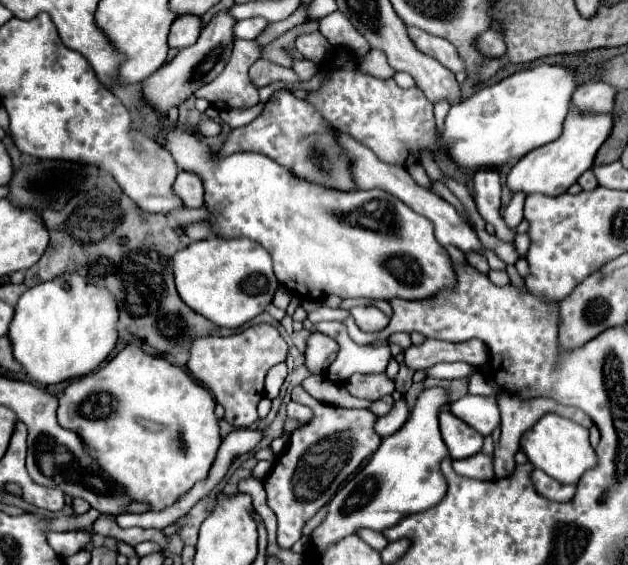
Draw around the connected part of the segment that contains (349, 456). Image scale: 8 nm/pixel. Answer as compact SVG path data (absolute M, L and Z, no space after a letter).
M294 387L292 389L292 401L308 405L314 411L314 419L296 429L290 435L290 443L284 451L284 455L280 455L274 461L272 473L266 477L264 481L264 489L268 493L268 505L272 507L272 511L278 517L278 545L280 547L292 547L300 537L302 537L302 527L306 525L308 519L312 519L320 507L324 507L334 493L338 491L338 487L354 473L360 469L360 465L372 457L376 453L376 449L380 447L380 435L374 431L374 423L376 423L376 415L370 413L368 409L342 409L342 407L330 407L324 405L316 399L312 399L304 387Z

